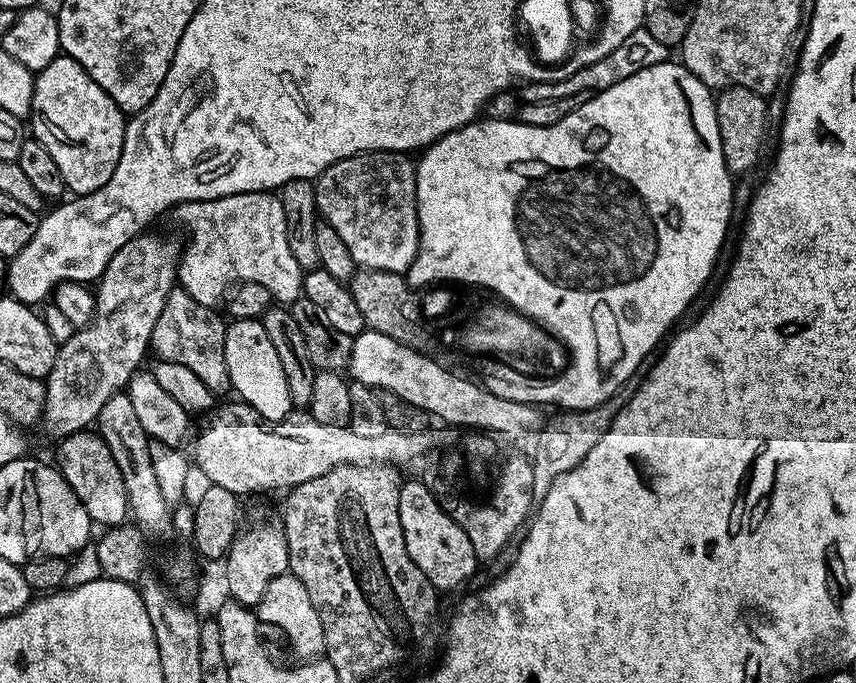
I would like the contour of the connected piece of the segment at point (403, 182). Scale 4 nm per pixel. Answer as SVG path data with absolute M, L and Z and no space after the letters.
M360 152L317 176L316 211L338 234L360 268L407 273L420 249L416 164L403 152Z

